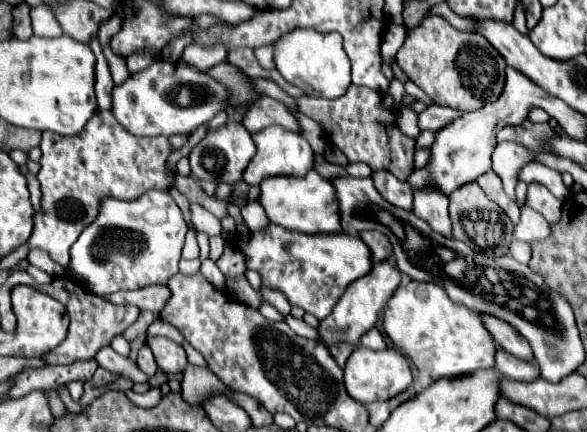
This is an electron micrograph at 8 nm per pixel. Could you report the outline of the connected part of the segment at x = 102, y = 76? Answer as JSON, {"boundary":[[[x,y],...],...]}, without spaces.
{"boundary":[[[94,36],[88,46],[92,48],[94,56],[96,56],[96,98],[98,98],[98,110],[110,110],[112,108],[112,88],[114,88],[114,82],[112,82],[112,76],[110,76],[110,68],[108,68],[108,62],[102,54],[102,48],[100,48],[100,42],[98,42],[98,36]]]}

